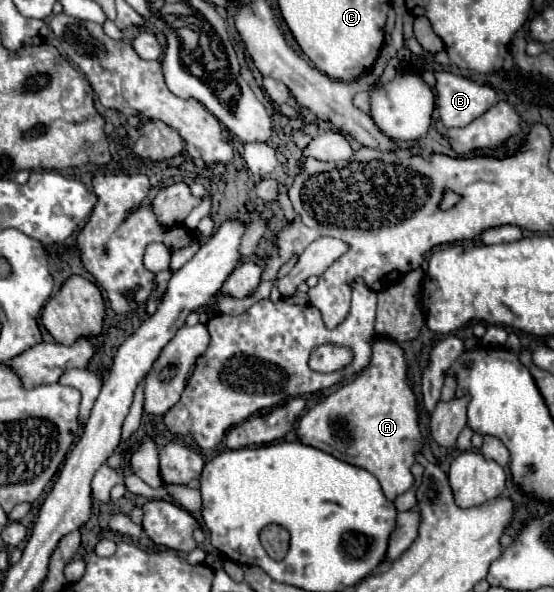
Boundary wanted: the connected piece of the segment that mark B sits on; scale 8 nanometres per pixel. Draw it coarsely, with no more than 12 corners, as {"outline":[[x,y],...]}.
{"outline":[[435,71],[445,127],[465,127],[498,102],[497,91]]}

